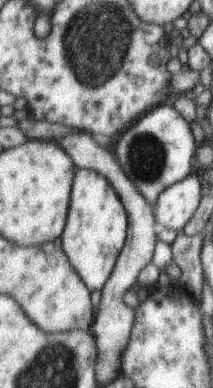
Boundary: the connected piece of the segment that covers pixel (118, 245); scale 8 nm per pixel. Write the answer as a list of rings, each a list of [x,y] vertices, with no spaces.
[[[83,168],[76,171],[71,189],[70,211],[60,241],[62,253],[72,257],[72,265],[80,269],[80,277],[88,281],[88,289],[101,291],[122,250],[126,231],[127,216],[124,207],[108,181],[94,170]]]

